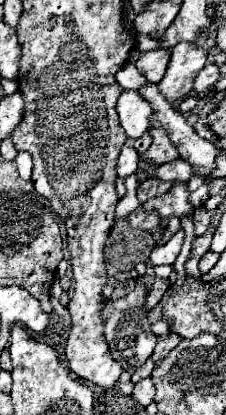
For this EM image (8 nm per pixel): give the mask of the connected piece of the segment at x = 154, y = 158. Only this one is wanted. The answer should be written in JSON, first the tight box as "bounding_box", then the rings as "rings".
{"bounding_box":[143,126,179,166],"rings":[[[151,126],[151,128],[147,130],[147,134],[151,136],[151,146],[149,146],[149,150],[143,154],[145,160],[161,166],[161,164],[165,164],[165,162],[171,162],[171,160],[179,158],[177,148],[171,144],[171,140],[169,140],[169,136],[167,136],[167,132],[165,132],[163,128]]]}

